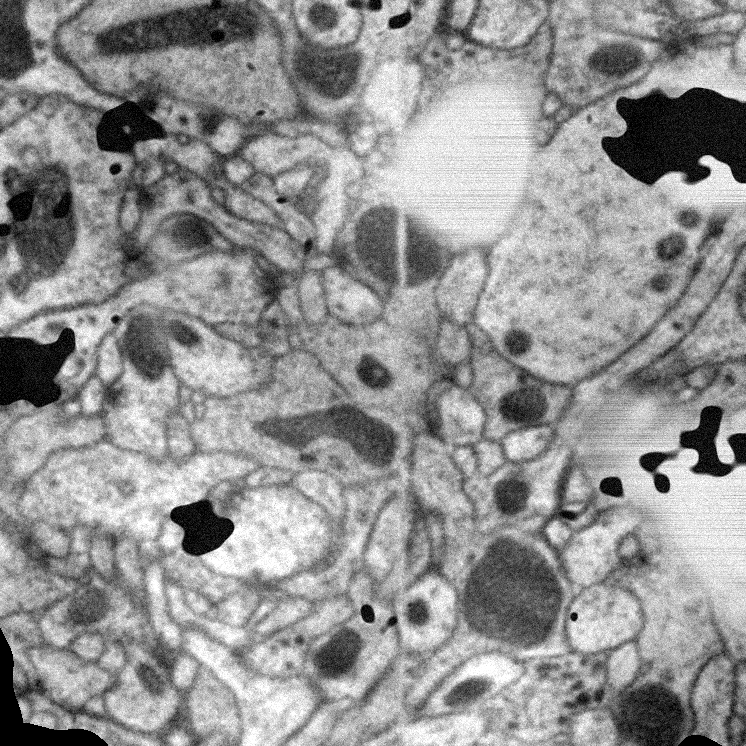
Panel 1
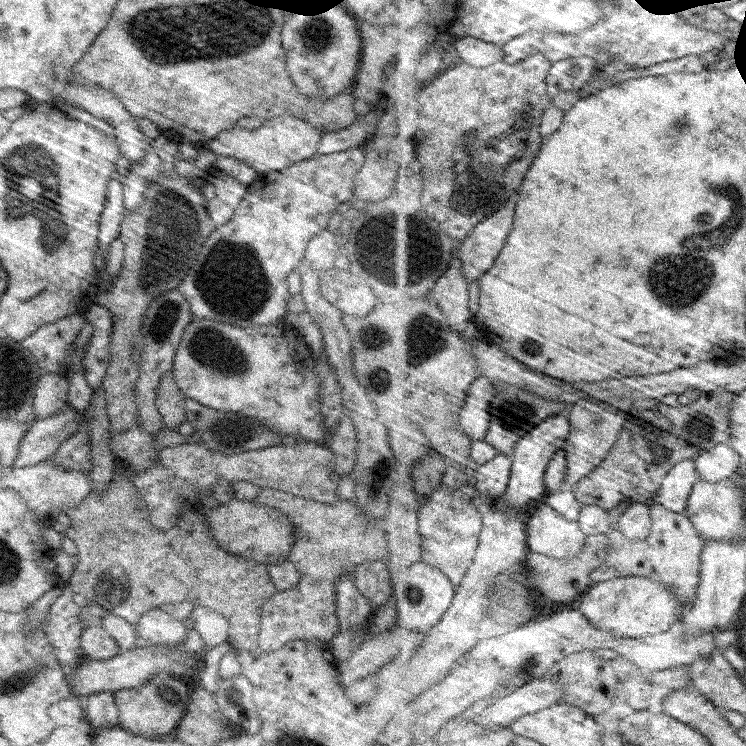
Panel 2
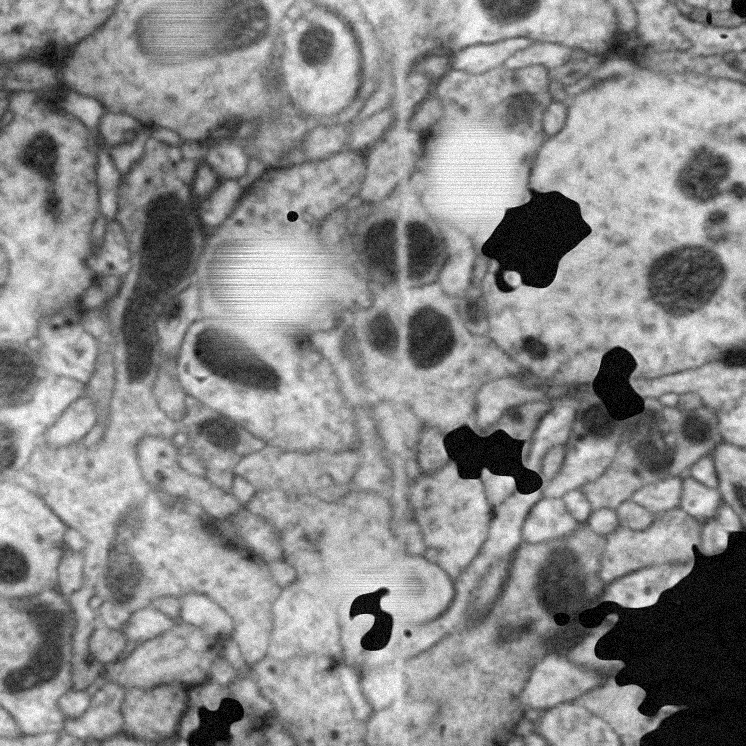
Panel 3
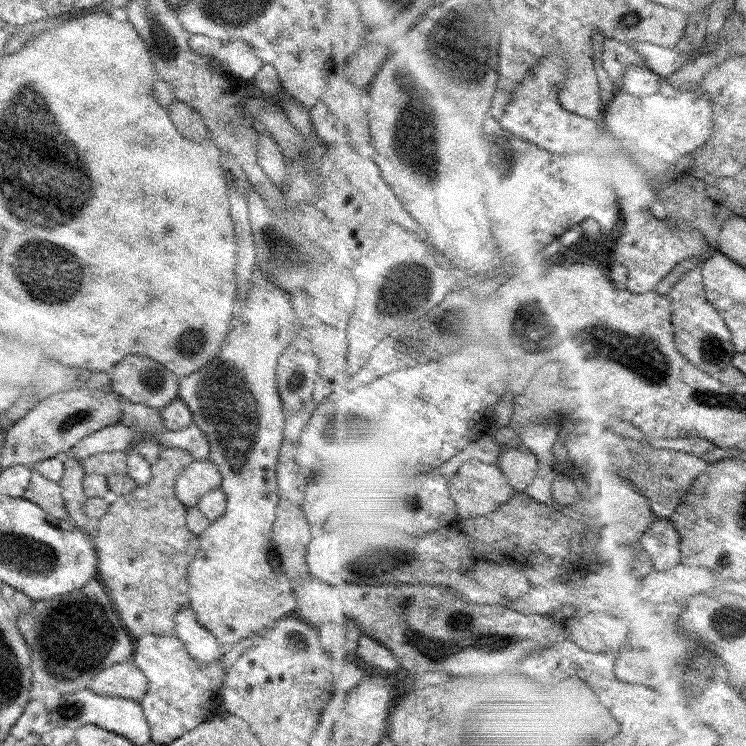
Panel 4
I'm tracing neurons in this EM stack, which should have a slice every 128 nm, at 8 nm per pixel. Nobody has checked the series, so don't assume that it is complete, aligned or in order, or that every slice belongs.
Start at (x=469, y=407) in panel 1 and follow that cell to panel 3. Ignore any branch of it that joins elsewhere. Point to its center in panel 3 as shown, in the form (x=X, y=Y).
(x=647, y=221)

